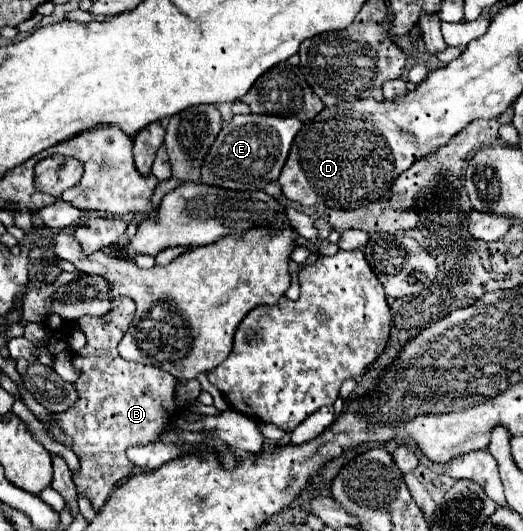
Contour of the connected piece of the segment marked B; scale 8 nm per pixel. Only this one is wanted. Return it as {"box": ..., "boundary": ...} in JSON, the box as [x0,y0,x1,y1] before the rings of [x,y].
{"box":[55,298,177,510],"boundary":[[[115,298],[111,310],[101,318],[89,315],[79,318],[76,323],[79,330],[87,336],[85,348],[71,354],[71,364],[77,370],[79,378],[75,380],[77,402],[65,412],[55,414],[55,420],[61,428],[73,438],[73,452],[79,456],[81,470],[73,474],[77,492],[93,502],[95,510],[107,502],[111,490],[127,480],[134,469],[127,460],[125,450],[137,444],[149,444],[167,434],[167,424],[175,414],[175,386],[177,380],[157,368],[137,362],[127,362],[117,352],[119,338],[127,332],[135,314],[135,302],[131,298]]]}

